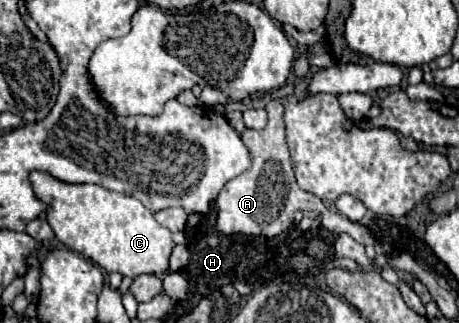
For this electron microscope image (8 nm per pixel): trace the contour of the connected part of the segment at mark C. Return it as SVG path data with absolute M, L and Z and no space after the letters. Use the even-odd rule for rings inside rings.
M31 170L29 180L35 196L49 206L49 226L67 248L93 260L107 272L121 272L131 278L139 274L163 274L167 270L171 250L175 248L171 232L157 224L153 212L137 198L105 190L97 184L69 184L41 170Z

